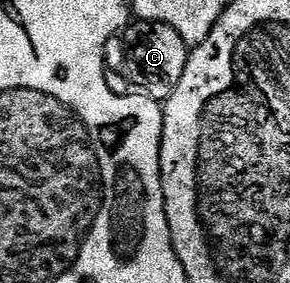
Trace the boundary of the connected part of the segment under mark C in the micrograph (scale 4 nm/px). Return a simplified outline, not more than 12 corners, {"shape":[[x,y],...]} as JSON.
{"shape":[[147,19],[121,32],[130,79],[165,101],[191,48],[172,25]]}

